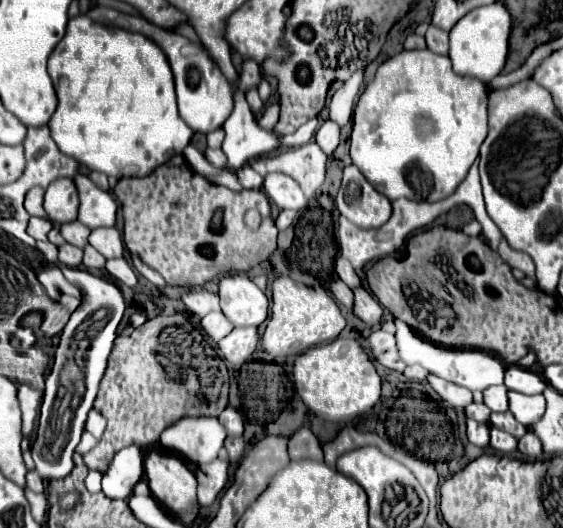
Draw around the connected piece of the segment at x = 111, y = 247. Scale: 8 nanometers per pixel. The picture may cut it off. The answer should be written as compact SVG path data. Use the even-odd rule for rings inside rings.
M100 227L100 229L92 229L88 243L92 247L96 247L106 259L112 257L122 257L124 253L124 243L122 243L122 235L116 227Z

